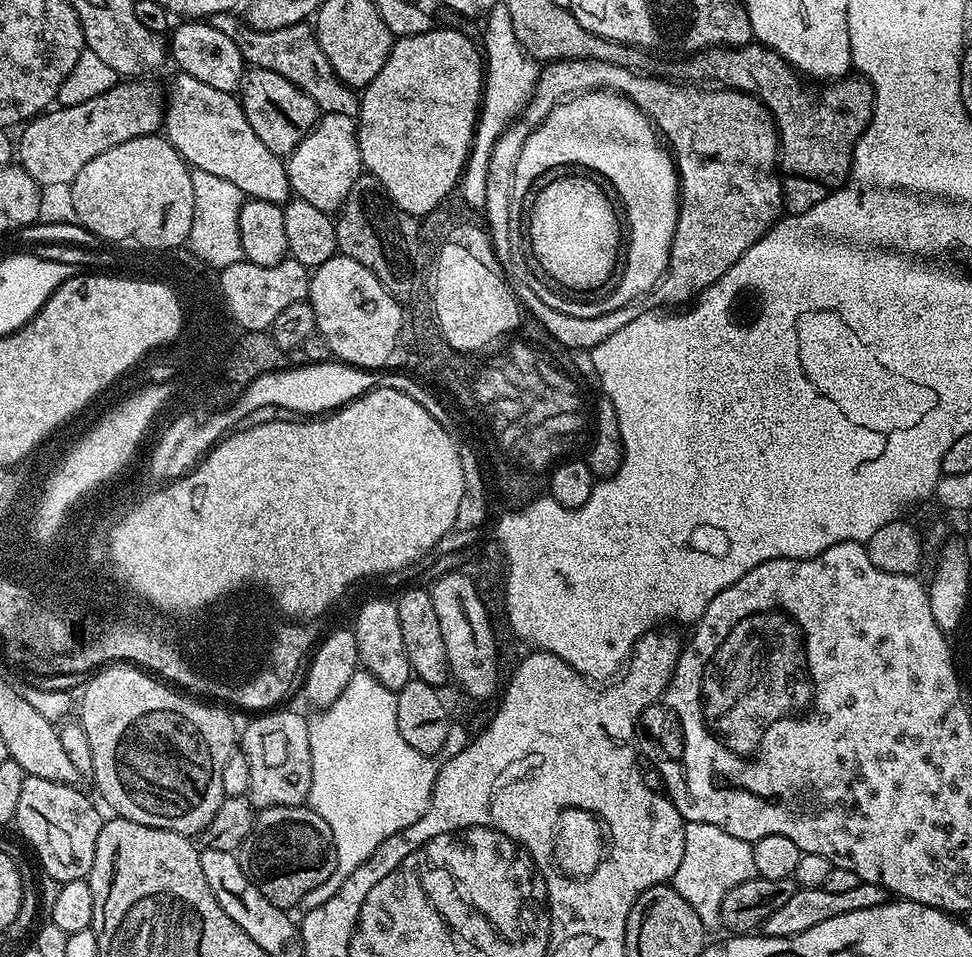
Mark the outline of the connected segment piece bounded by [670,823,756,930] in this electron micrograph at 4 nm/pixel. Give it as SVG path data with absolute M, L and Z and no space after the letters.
M687 823L684 827L682 862L670 878L672 887L689 902L702 919L705 929L720 924L722 900L734 886L756 875L752 844L733 835L727 835L709 823Z

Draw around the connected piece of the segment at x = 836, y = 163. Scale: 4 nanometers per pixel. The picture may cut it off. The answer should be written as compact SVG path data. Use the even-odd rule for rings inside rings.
M749 42L739 48L706 48L687 57L688 60L681 66L680 72L692 82L713 80L713 85L722 88L731 88L734 92L748 92L756 97L768 108L768 113L776 124L776 134L780 138L778 164L792 176L801 176L804 180L817 180L825 184L825 189L835 190L848 181L848 173L852 171L852 151L858 138L866 130L872 120L872 107L876 105L876 95L872 93L872 84L859 74L849 74L842 80L833 80L820 92L815 100L804 89L805 81L792 65L780 57L773 48L768 48L759 42Z

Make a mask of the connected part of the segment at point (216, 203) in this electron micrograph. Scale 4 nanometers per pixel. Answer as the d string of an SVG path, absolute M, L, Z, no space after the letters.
M195 169L192 181L194 222L190 226L187 247L198 259L216 270L237 264L245 259L239 234L239 216L246 201L244 192L238 190L234 182L226 182L226 178L218 178L215 174L206 174L206 170Z

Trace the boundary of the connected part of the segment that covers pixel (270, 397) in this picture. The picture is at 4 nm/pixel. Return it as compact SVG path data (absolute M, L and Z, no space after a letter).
M304 362L301 368L285 366L278 372L267 372L256 376L239 396L243 404L238 404L236 412L244 412L248 417L259 408L285 408L285 413L328 414L342 408L352 400L377 387L377 373L372 370L354 368L343 362Z

